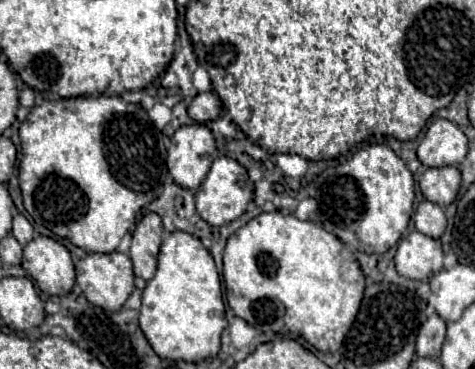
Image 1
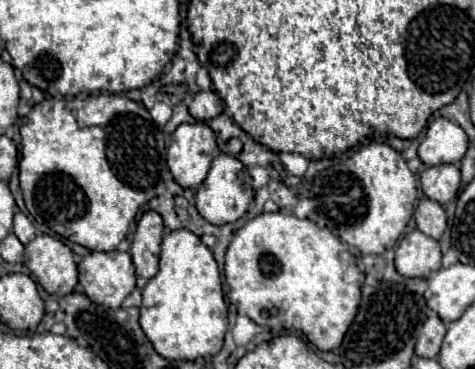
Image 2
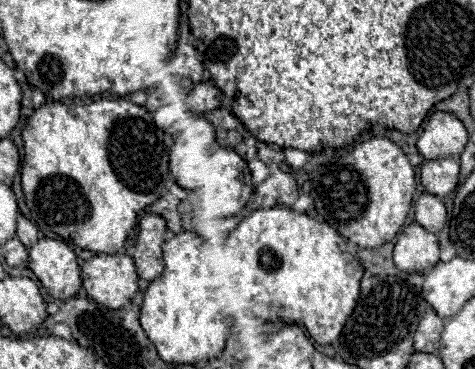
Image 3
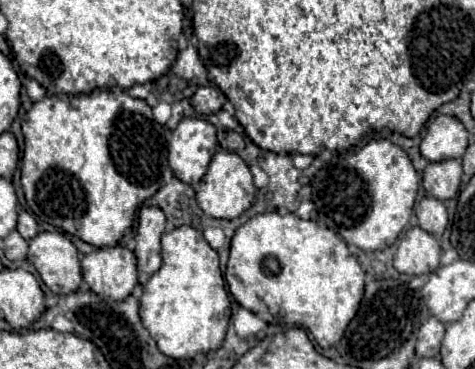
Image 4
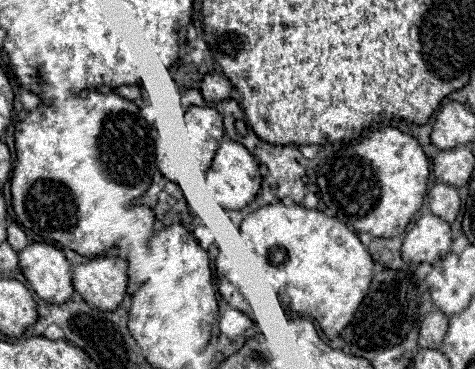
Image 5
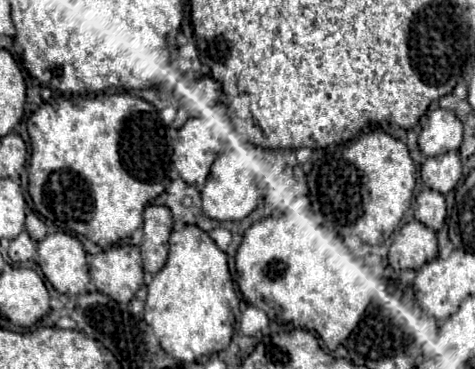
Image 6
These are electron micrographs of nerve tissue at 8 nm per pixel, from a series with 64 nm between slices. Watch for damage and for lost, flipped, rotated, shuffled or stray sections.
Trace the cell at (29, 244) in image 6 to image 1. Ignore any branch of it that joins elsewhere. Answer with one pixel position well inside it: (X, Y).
(11, 252)

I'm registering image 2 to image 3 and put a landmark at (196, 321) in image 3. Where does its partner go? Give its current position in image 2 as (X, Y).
(195, 316)

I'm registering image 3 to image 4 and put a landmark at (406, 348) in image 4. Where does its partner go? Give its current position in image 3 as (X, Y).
(405, 343)

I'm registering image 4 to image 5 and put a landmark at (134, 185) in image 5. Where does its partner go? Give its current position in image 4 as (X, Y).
(147, 183)

